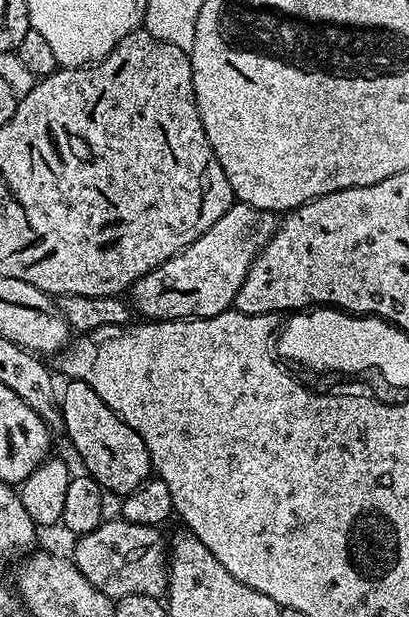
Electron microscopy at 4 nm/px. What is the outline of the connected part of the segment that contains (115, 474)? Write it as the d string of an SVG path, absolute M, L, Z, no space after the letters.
M68 381L66 385L61 390L63 430L83 461L82 469L97 480L104 491L111 493L112 490L118 496L133 493L153 474L145 440L141 440L141 436L137 436L137 432L133 432L125 420L118 418L113 408L109 408L109 404L105 404L105 400L101 400L101 396L89 388L89 384Z

